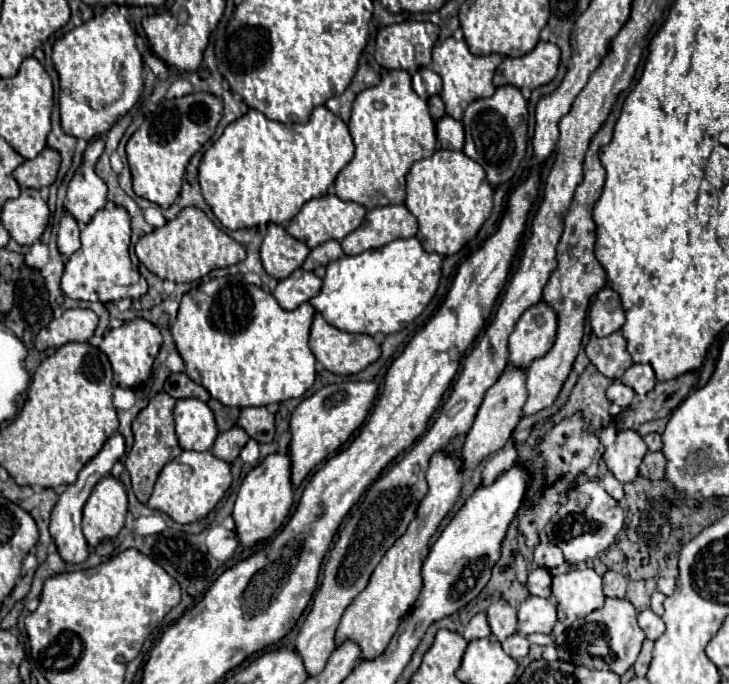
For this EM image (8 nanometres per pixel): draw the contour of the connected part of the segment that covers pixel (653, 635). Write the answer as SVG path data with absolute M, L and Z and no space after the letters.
M647 608L639 614L639 626L643 628L647 638L651 638L651 640L657 640L665 630L665 622L651 608Z

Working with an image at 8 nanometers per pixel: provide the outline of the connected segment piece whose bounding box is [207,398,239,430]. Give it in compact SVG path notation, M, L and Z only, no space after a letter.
M209 400L207 402L211 406L211 410L215 412L215 420L217 420L217 426L219 430L229 430L237 424L237 418L239 418L239 408L229 408L225 404L221 404L219 400Z

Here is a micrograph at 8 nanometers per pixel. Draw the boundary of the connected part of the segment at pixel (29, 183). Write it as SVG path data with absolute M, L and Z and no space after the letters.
M45 148L37 158L25 160L21 166L17 166L13 178L17 180L19 186L41 190L43 186L51 186L55 182L59 164L61 164L59 152L53 148Z

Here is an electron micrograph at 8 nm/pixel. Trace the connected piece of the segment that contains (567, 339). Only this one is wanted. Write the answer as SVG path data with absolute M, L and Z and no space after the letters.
M609 114L609 118L605 120L605 124L601 126L601 130L593 136L589 150L585 154L585 162L583 162L583 182L577 186L569 214L565 216L565 232L559 240L557 246L557 262L559 266L555 268L555 272L551 274L545 290L543 290L543 300L547 304L553 306L553 310L557 312L559 318L559 328L557 328L557 340L551 346L551 350L533 360L531 366L527 368L527 390L529 390L529 398L523 406L523 414L535 414L547 406L551 406L563 386L563 382L567 380L571 366L575 362L575 356L579 352L581 346L581 338L583 338L583 322L585 322L585 310L589 308L591 296L597 294L605 284L607 284L607 274L603 270L603 266L599 264L599 260L595 258L595 240L597 240L597 226L593 222L593 206L599 200L601 192L603 192L603 184L605 184L605 168L599 160L599 150L601 146L611 142L613 136L613 126L615 126L615 116Z

